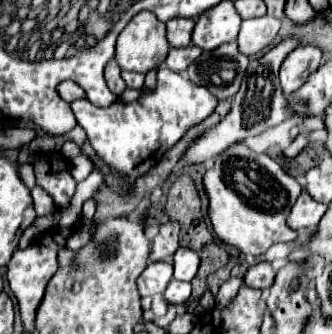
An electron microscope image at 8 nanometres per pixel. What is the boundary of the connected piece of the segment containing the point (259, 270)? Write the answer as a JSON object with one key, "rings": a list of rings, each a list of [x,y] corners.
{"rings":[[[258,262],[246,270],[244,284],[256,290],[264,290],[264,288],[270,288],[270,284],[274,282],[274,276],[276,272],[270,266],[270,262]]]}

